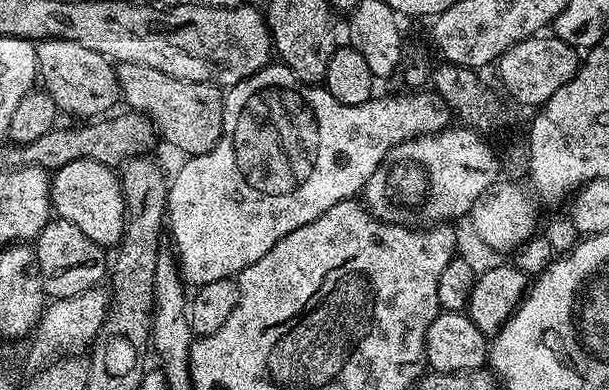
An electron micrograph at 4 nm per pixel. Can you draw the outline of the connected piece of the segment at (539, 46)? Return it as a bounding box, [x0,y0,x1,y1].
[496,35,582,107]

